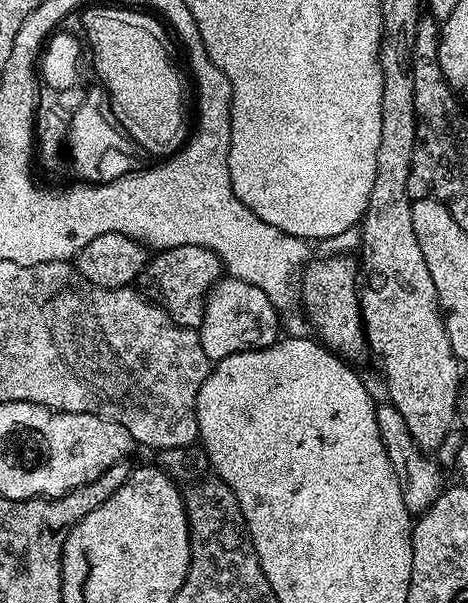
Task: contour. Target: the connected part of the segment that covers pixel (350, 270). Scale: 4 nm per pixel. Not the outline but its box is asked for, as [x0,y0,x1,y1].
[301,256,368,362]

